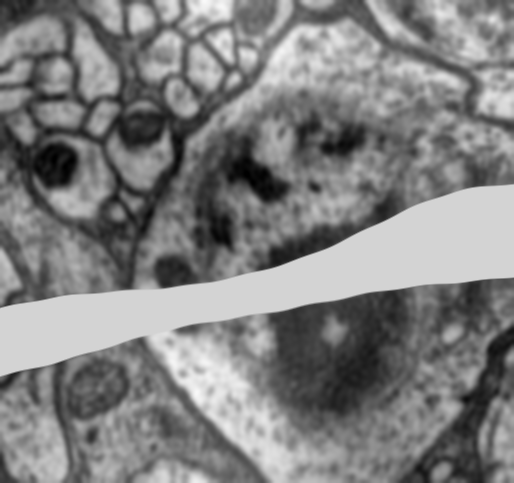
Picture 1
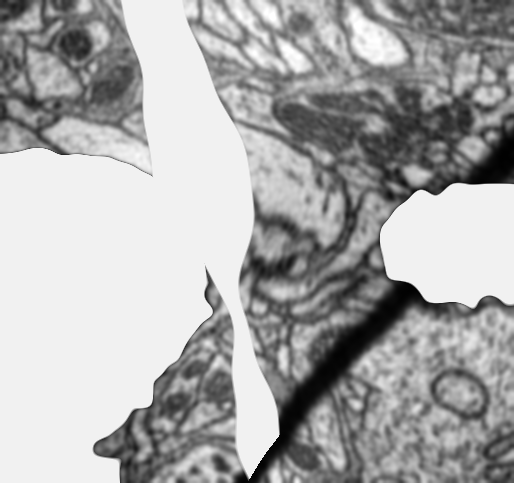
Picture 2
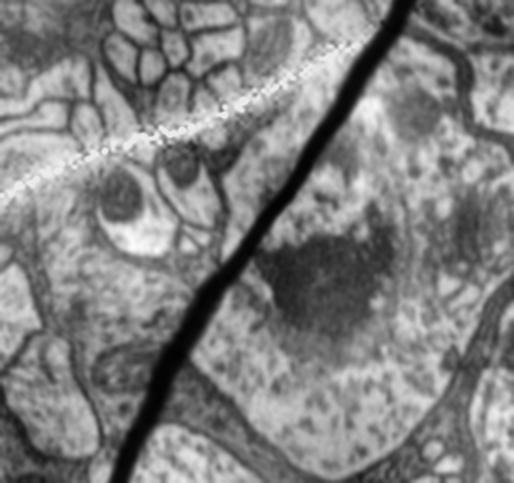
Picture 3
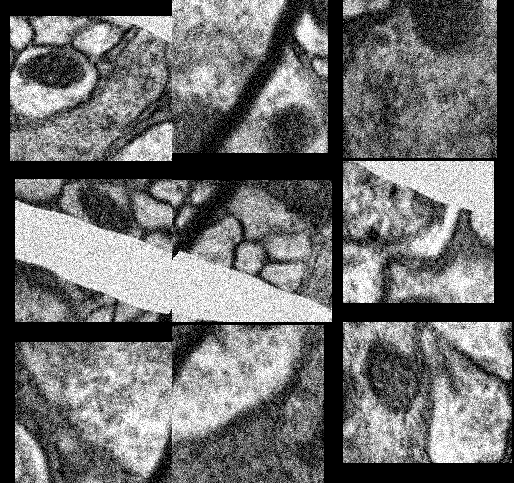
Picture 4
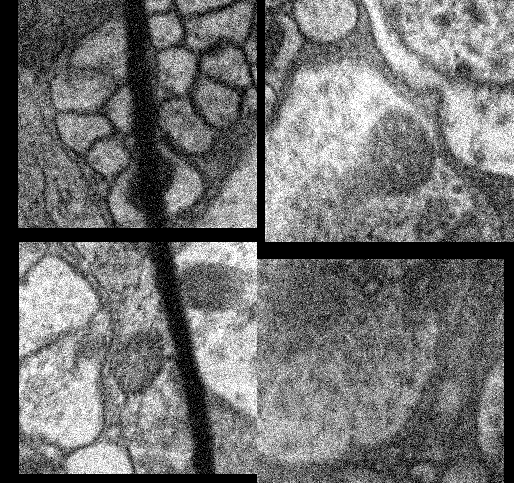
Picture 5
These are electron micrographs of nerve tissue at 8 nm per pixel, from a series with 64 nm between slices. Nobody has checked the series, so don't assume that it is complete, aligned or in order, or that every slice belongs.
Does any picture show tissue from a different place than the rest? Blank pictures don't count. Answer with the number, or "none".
2

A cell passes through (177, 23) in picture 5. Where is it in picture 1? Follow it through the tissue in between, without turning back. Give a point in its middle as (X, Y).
(166, 0)

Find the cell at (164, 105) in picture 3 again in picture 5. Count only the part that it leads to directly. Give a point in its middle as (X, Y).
(178, 63)

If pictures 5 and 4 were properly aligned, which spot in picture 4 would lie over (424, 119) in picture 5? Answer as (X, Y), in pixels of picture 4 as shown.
(403, 292)

